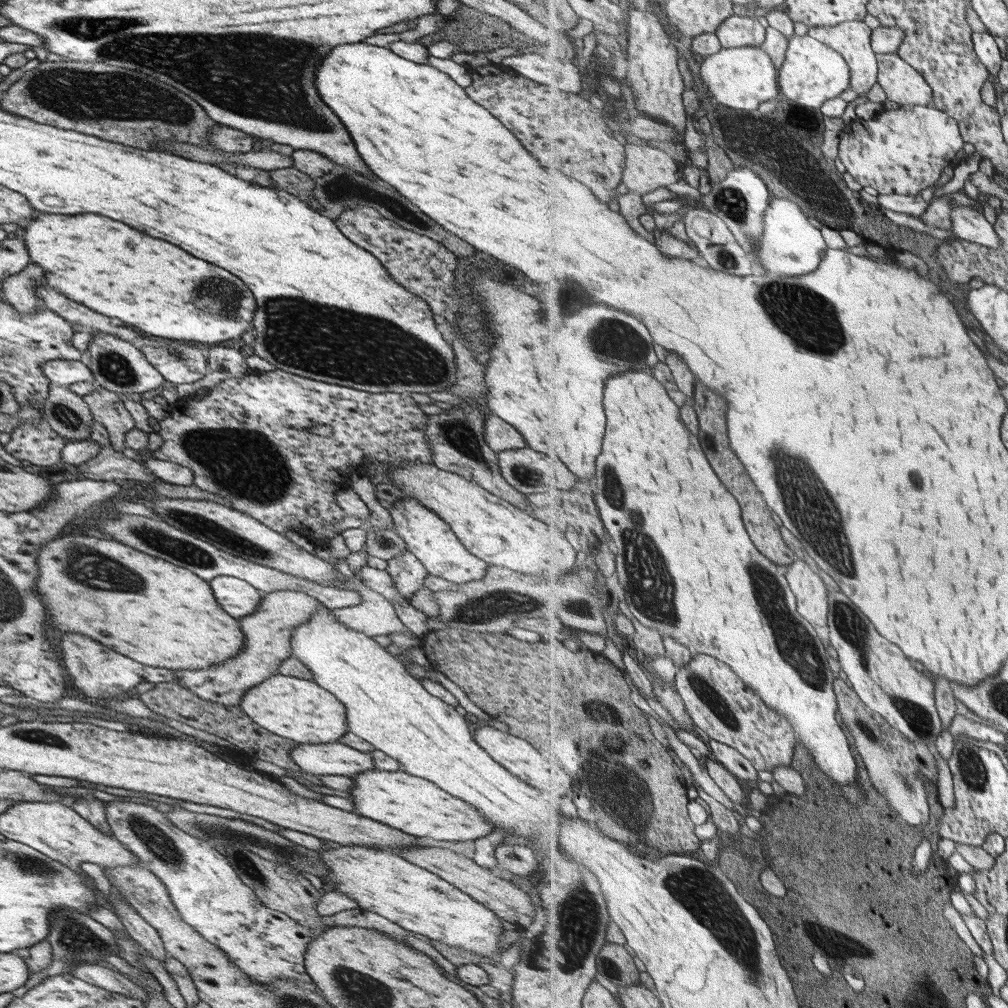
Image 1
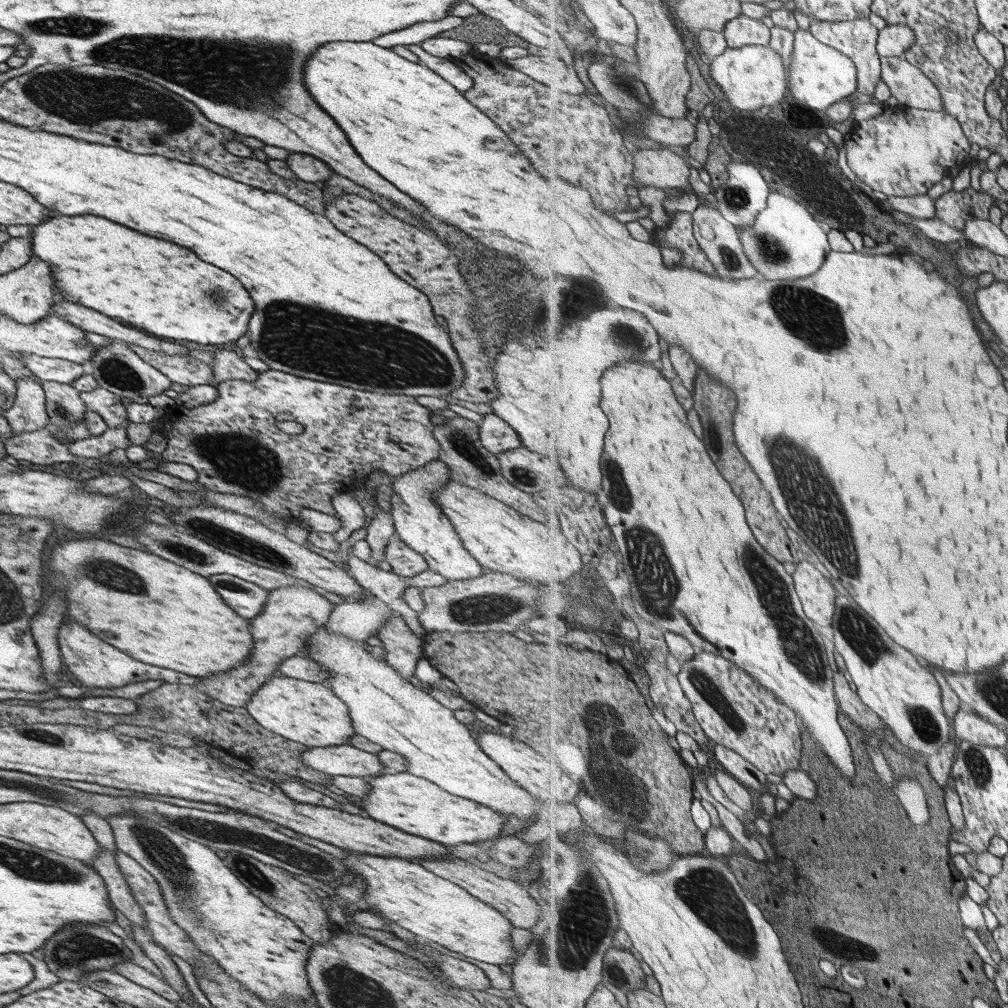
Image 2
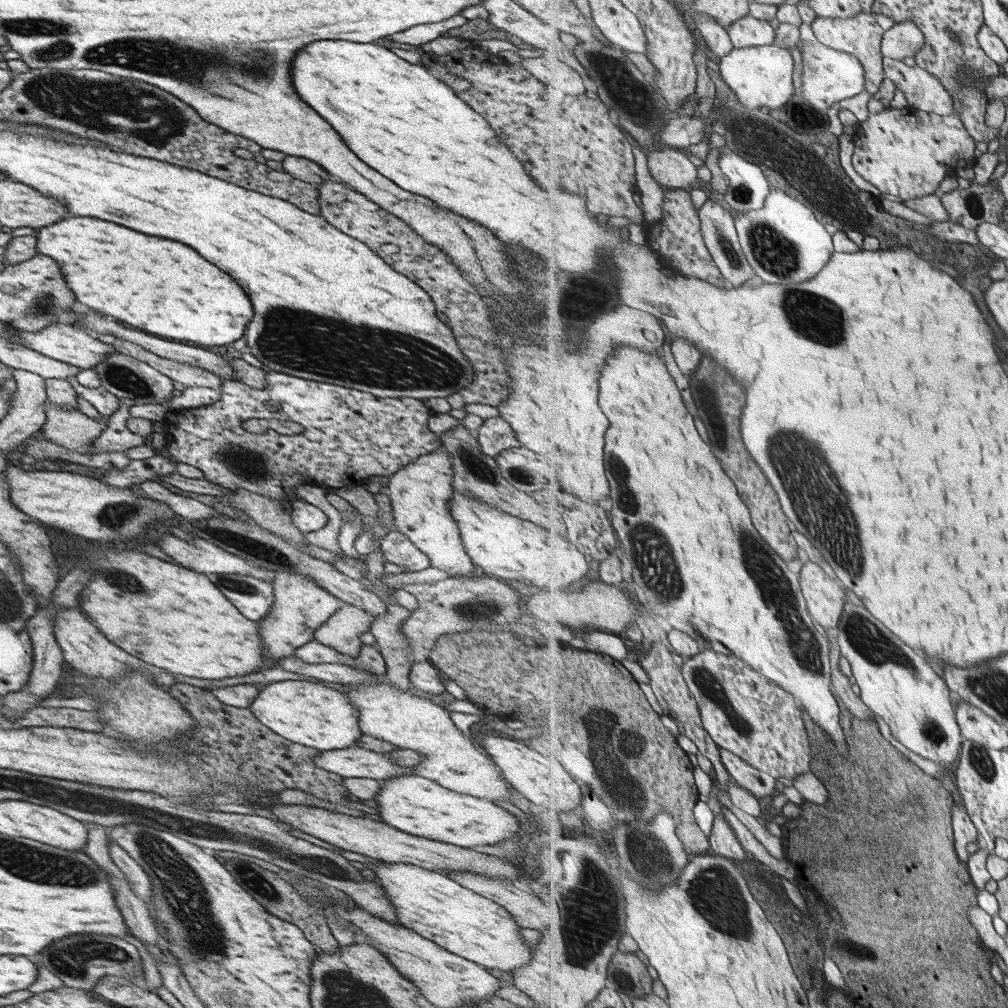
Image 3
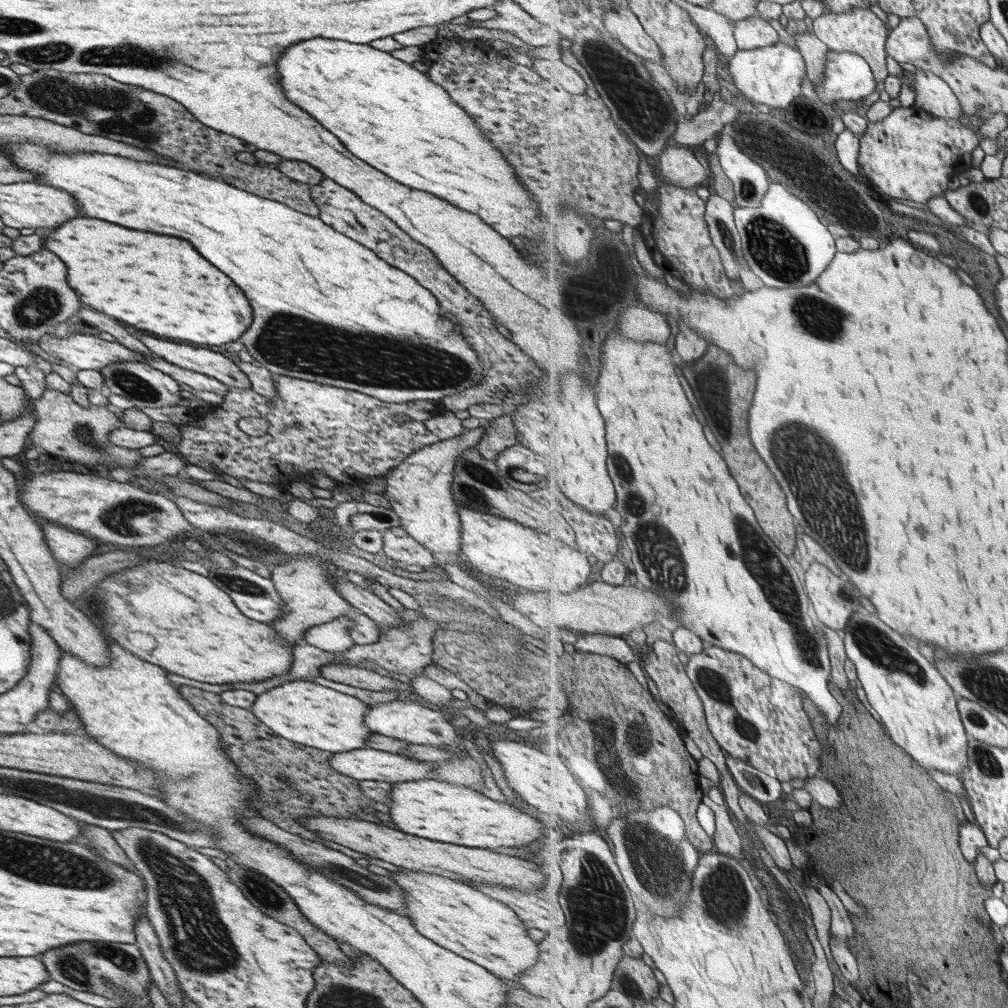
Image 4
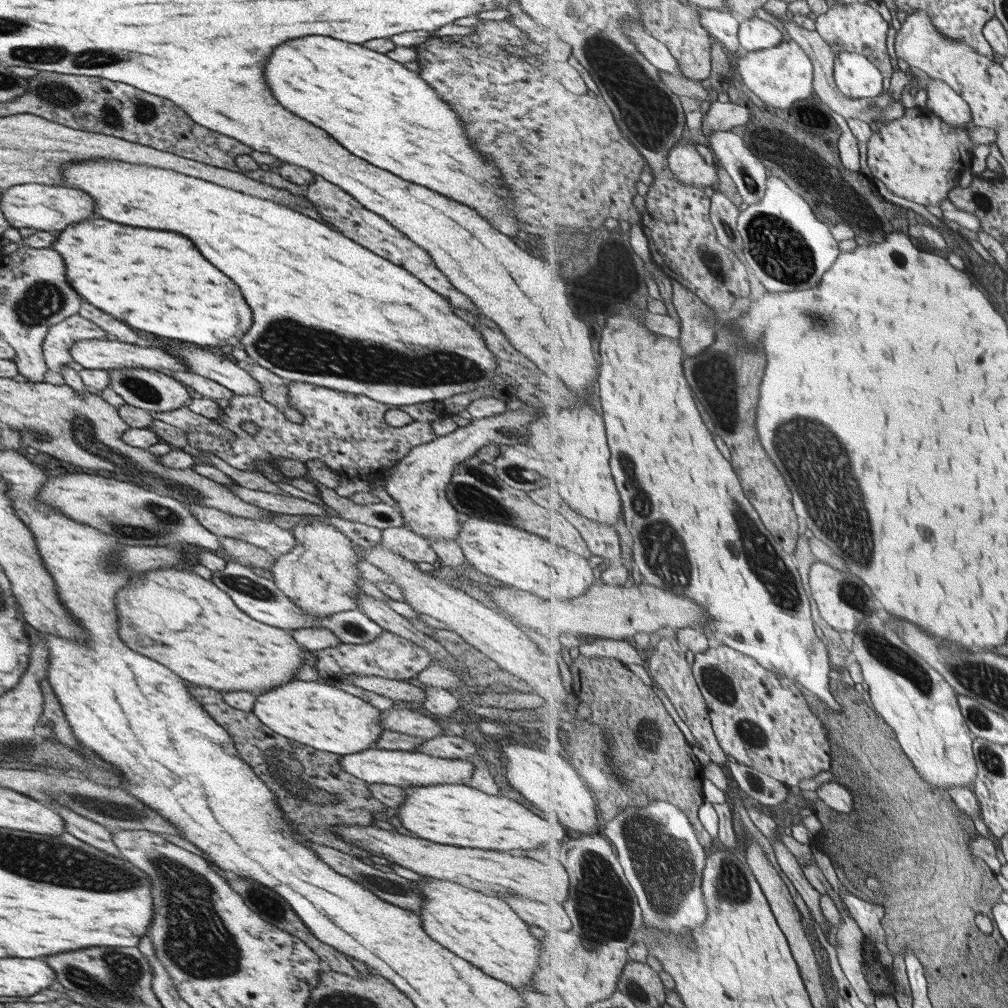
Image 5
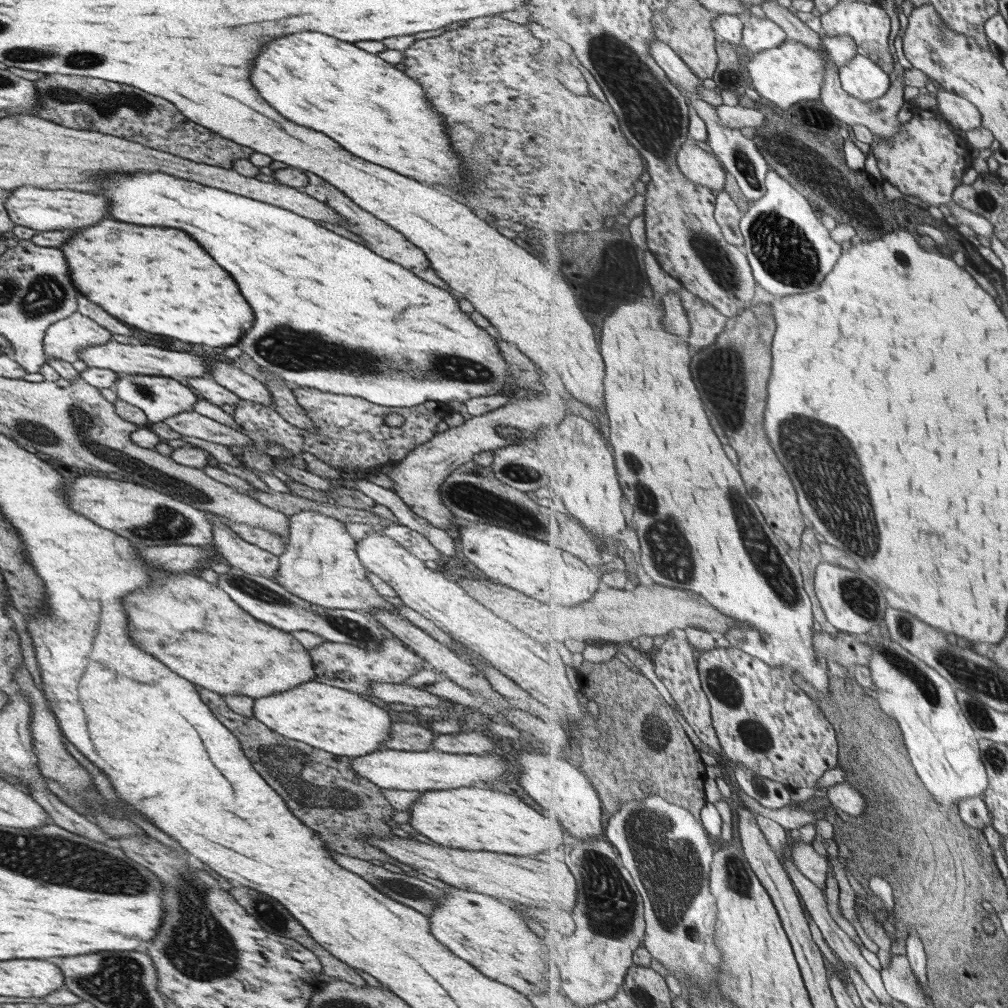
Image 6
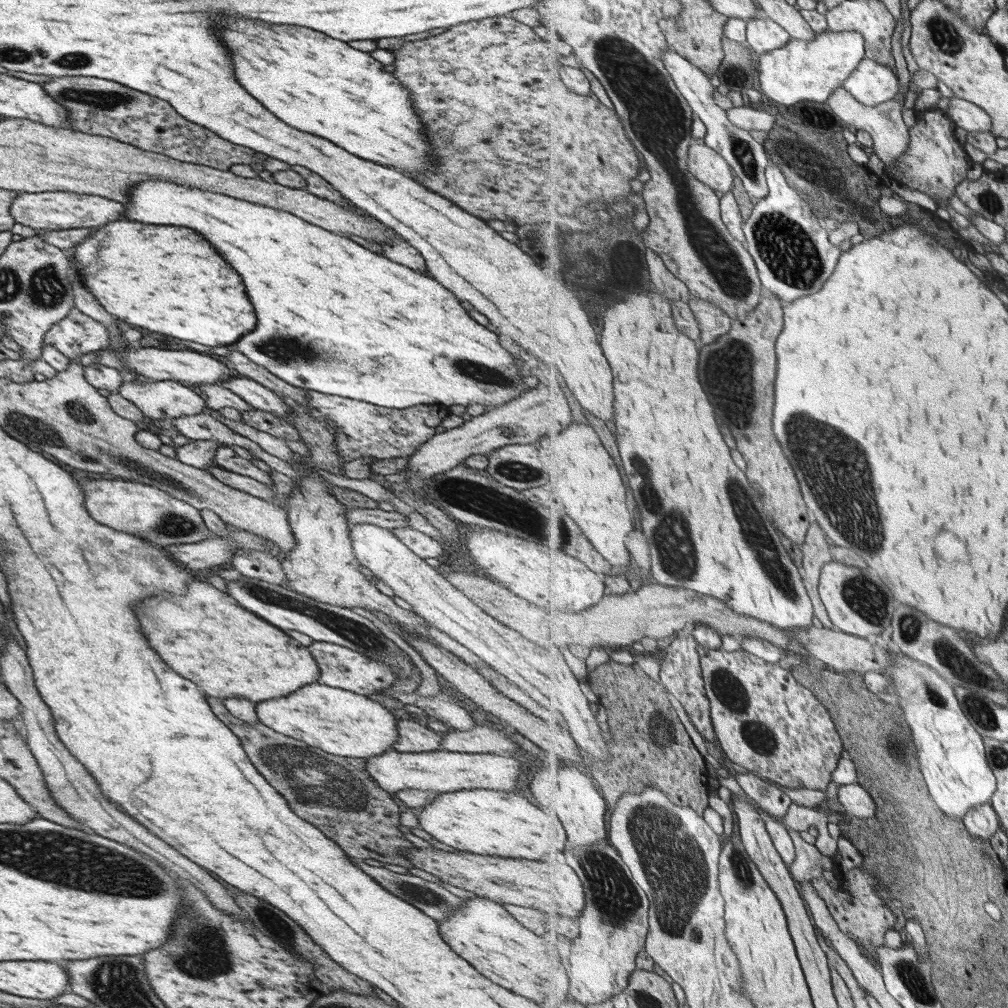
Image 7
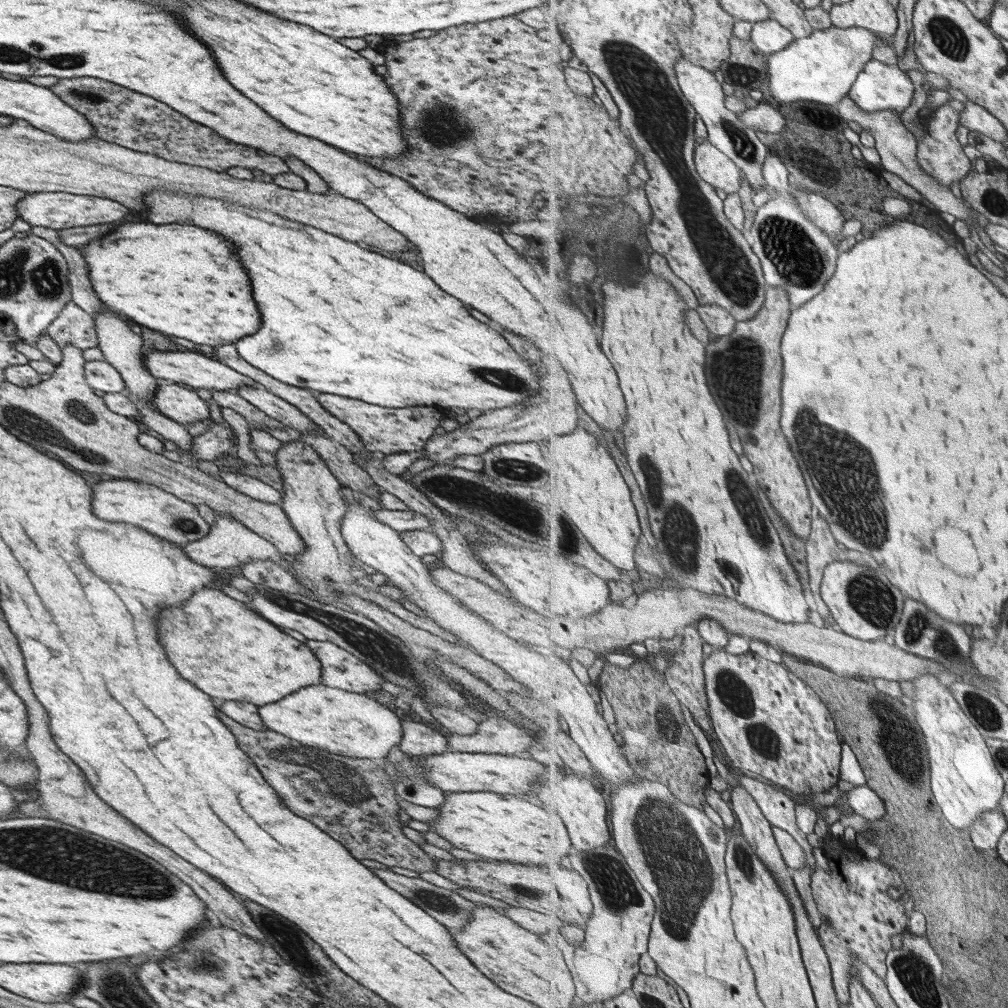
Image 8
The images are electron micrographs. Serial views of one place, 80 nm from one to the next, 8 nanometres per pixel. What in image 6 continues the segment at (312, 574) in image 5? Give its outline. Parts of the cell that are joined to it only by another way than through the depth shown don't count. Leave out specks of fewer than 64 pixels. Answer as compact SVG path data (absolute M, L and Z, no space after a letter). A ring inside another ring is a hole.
M311 510L296 512L288 517L288 542L278 556L274 581L289 594L312 605L360 612L383 608L399 615L397 607L385 601L365 577L355 547L356 542L351 539L339 517L328 517Z

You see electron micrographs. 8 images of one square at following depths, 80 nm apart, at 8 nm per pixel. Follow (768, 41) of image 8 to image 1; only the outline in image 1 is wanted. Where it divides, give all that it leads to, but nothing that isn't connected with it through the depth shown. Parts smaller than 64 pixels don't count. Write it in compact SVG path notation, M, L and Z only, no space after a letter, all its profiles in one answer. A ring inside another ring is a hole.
M731 16L719 29L721 44L725 48L761 46L766 41L766 22L761 16Z

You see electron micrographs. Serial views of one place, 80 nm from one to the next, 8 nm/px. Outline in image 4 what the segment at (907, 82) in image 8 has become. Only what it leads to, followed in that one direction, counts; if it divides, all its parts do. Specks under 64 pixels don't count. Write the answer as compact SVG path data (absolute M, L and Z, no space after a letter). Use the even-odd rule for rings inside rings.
M830 49L826 78L813 82L820 102L834 106L843 100L858 101L877 91L879 83L870 62L859 53Z

